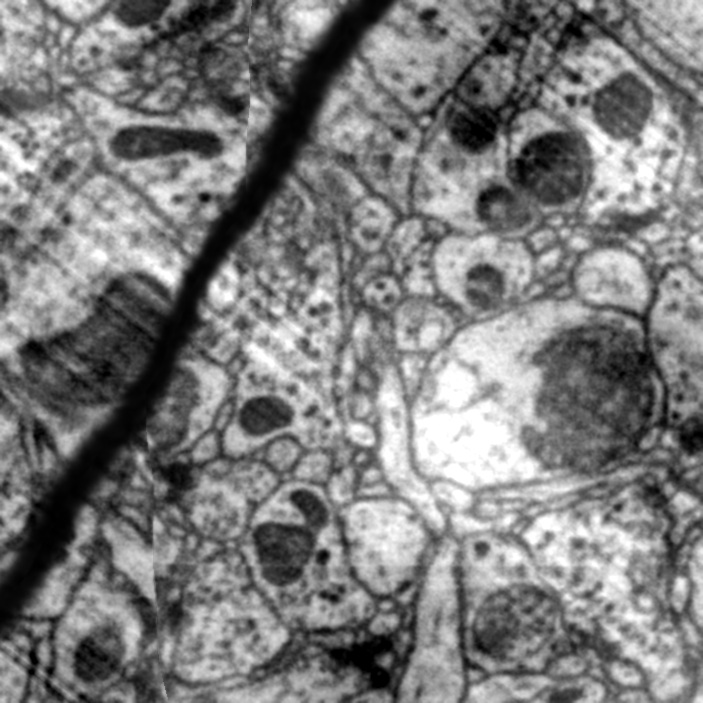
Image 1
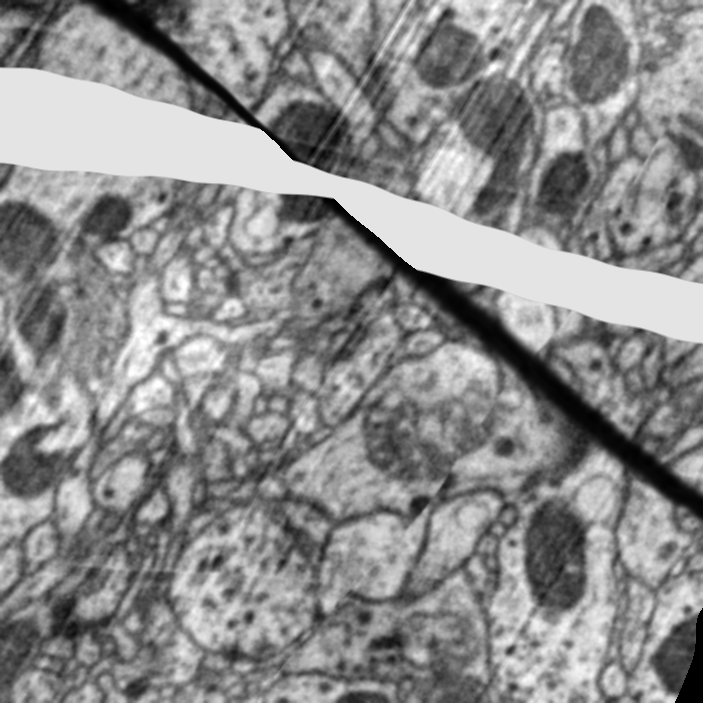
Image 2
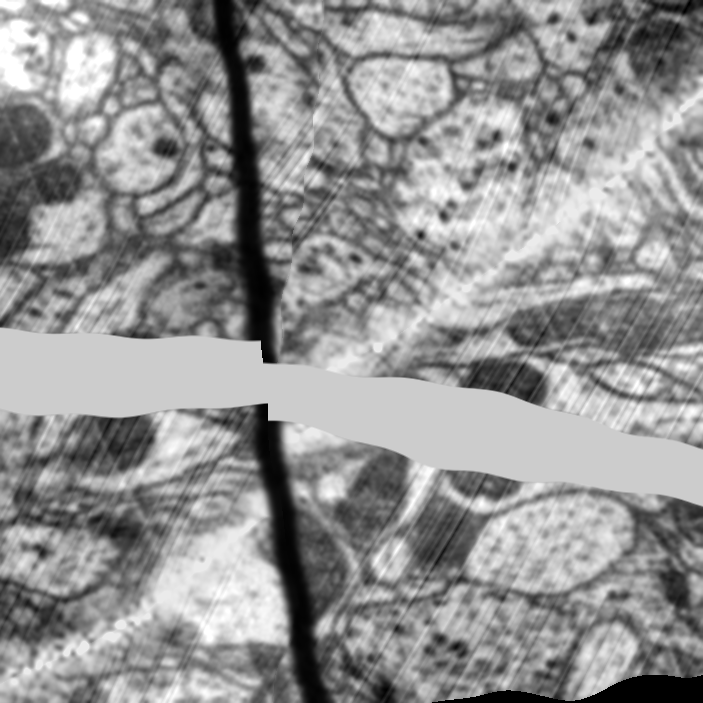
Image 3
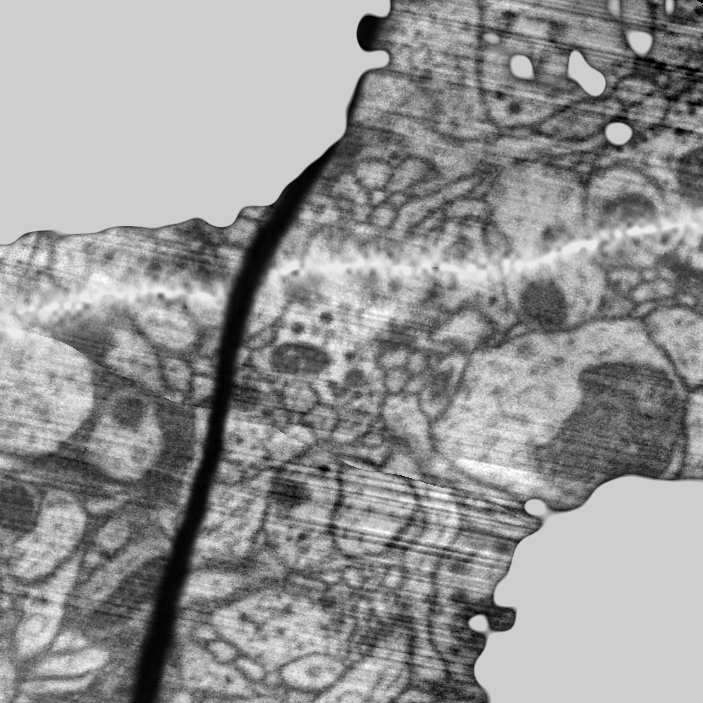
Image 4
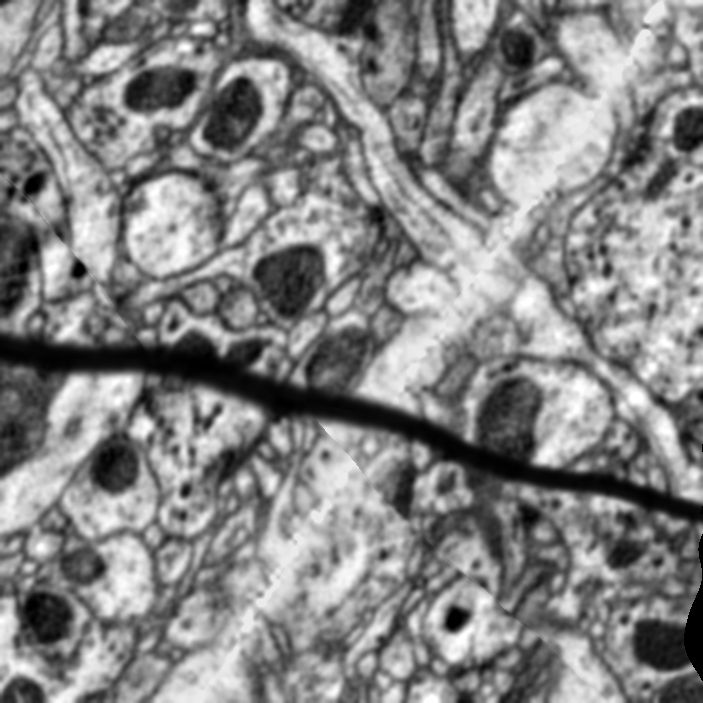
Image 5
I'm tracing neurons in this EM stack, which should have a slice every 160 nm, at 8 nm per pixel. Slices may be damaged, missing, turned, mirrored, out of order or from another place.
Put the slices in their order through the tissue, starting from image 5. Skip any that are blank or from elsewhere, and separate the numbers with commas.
5, 4, 1, 3, 2

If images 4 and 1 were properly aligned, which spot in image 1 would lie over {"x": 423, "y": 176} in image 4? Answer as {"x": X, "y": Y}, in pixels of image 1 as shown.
{"x": 352, "y": 189}

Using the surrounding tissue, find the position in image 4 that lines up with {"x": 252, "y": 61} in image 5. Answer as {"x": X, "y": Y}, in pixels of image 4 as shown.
{"x": 206, "y": 599}

